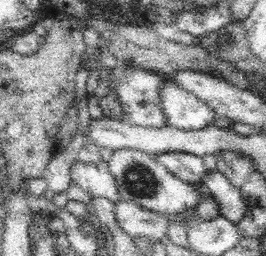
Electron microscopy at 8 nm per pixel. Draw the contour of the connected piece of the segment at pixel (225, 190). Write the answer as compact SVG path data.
M221 166L221 168L206 173L205 183L211 196L217 200L221 215L230 222L238 223L248 206L242 199L240 190L227 178L224 168Z

